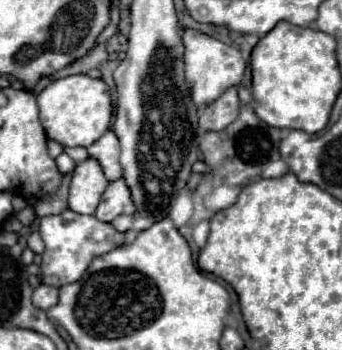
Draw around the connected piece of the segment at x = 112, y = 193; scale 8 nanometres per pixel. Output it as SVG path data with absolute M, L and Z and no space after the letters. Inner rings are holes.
M120 178L108 184L94 216L102 222L112 222L120 214L134 214L134 212L136 212L136 206L134 206L130 188L124 182L124 178Z

